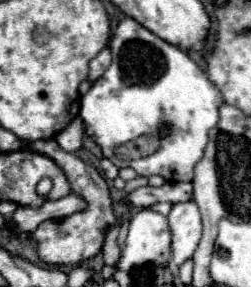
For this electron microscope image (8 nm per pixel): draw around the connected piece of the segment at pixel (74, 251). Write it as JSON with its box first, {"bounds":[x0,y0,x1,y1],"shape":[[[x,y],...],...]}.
{"bounds":[27,139,115,265],"shape":[[[49,139],[49,141],[33,141],[27,149],[51,157],[65,171],[73,193],[81,195],[87,201],[85,211],[73,213],[69,217],[61,217],[59,221],[57,219],[43,221],[35,229],[35,235],[31,233],[31,237],[37,243],[37,255],[39,255],[41,261],[51,263],[51,265],[79,265],[81,261],[85,261],[85,259],[89,259],[89,257],[99,253],[107,229],[115,223],[115,215],[113,215],[113,209],[111,209],[109,187],[107,187],[105,179],[99,175],[99,171],[93,165],[87,165],[79,157],[75,157],[73,153],[63,151],[53,139]]]}

